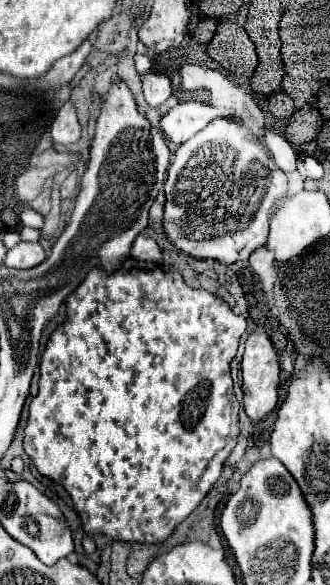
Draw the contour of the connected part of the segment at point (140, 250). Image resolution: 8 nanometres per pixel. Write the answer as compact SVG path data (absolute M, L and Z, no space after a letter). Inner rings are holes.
M144 235L136 237L136 241L134 241L134 245L132 245L130 255L132 255L134 259L142 259L142 261L156 261L156 263L160 261L160 263L162 263L162 249L158 247L158 243L156 243L154 239L144 237Z

